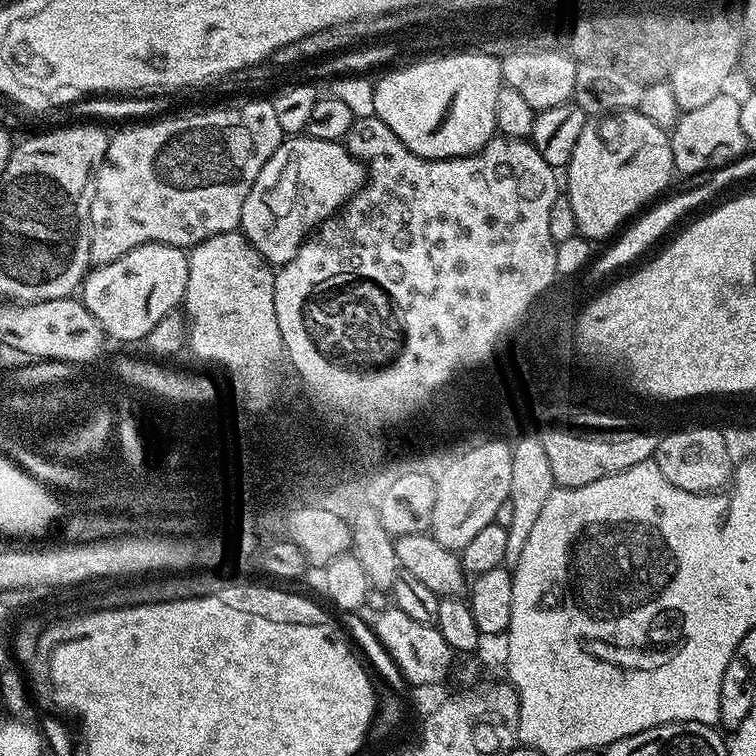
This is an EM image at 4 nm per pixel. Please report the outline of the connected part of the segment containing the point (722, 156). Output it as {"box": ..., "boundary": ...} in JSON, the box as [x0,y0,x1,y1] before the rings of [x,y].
{"box":[670,91,749,176],"boundary":[[[722,91],[718,98],[704,103],[699,110],[681,112],[680,119],[670,129],[672,166],[679,175],[680,172],[684,176],[696,176],[699,172],[709,174],[734,163],[749,151],[746,134],[742,134],[741,97],[730,93]]]}

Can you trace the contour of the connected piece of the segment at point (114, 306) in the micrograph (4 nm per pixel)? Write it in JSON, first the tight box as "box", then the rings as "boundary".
{"box":[82,244,188,341],"boundary":[[[143,244],[109,264],[97,264],[84,277],[82,303],[100,323],[105,337],[143,341],[166,314],[181,307],[186,278],[188,252],[169,244]]]}

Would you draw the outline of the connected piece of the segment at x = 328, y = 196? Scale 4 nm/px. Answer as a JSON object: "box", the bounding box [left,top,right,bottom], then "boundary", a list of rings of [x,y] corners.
{"box":[239,134,366,266],"boundary":[[[296,134],[291,138],[285,138],[278,146],[278,150],[274,150],[274,154],[270,154],[270,158],[262,166],[262,170],[258,174],[258,178],[254,178],[254,186],[250,186],[250,194],[246,194],[246,202],[242,206],[242,218],[240,219],[239,231],[244,233],[244,237],[264,255],[264,259],[273,266],[279,266],[290,262],[290,258],[294,258],[294,254],[298,254],[300,245],[312,235],[313,231],[320,227],[324,221],[328,220],[337,212],[343,209],[344,205],[364,187],[366,183],[366,168],[356,157],[352,156],[347,147],[338,140],[319,140],[307,134]]]}

